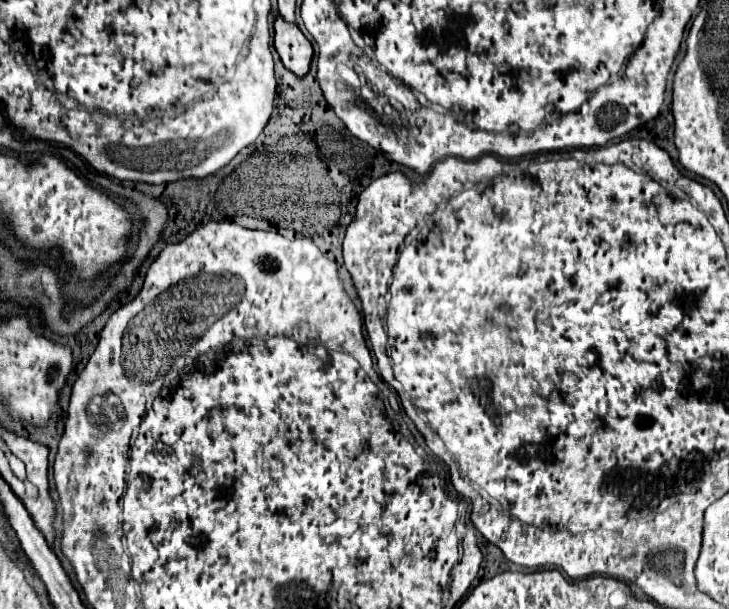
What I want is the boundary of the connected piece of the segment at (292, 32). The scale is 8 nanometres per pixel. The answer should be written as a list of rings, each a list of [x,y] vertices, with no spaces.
[[[282,16],[274,20],[274,46],[288,70],[292,70],[300,78],[308,74],[312,60],[312,44],[296,24],[284,22]]]

